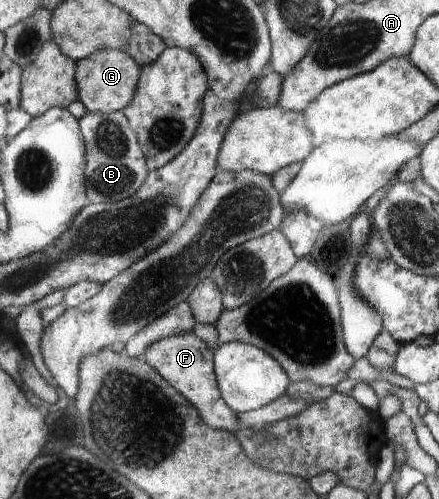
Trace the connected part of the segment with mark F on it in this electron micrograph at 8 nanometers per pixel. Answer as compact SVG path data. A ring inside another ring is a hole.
M189 331L189 334L175 335L152 343L145 351L143 359L156 368L161 376L185 396L185 399L196 406L208 427L235 433L239 429L237 415L227 406L217 387L213 371L213 354L214 351L209 349L194 331Z

